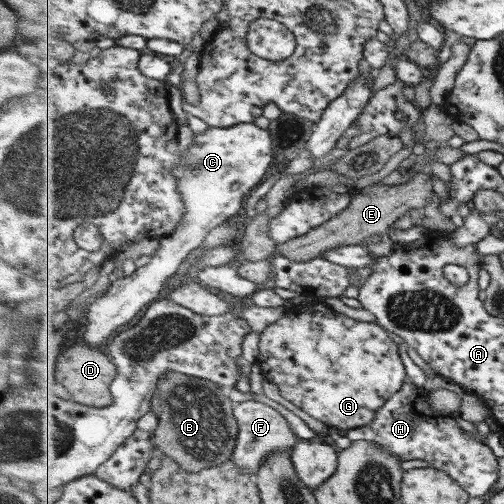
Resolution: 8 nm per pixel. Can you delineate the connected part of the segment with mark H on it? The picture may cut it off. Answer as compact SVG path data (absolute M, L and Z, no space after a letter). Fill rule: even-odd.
M406 381L404 387L388 400L388 403L377 411L376 419L367 426L352 428L345 433L351 441L367 440L379 445L385 452L399 456L399 462L408 460L423 460L431 468L437 468L463 486L470 498L481 498L492 490L493 485L499 480L499 460L493 450L485 443L475 441L469 431L465 432L457 424L455 417L460 417L458 412L441 412L428 403L427 393L417 388L411 381Z

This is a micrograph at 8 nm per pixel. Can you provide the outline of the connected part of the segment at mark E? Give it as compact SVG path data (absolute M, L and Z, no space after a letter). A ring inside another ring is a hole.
M427 171L416 173L406 183L400 185L371 185L354 192L354 199L339 215L333 216L327 223L314 228L308 235L275 246L275 255L283 255L292 261L307 261L321 257L329 249L364 244L370 237L386 235L394 222L413 209L421 209L433 196L433 178Z

